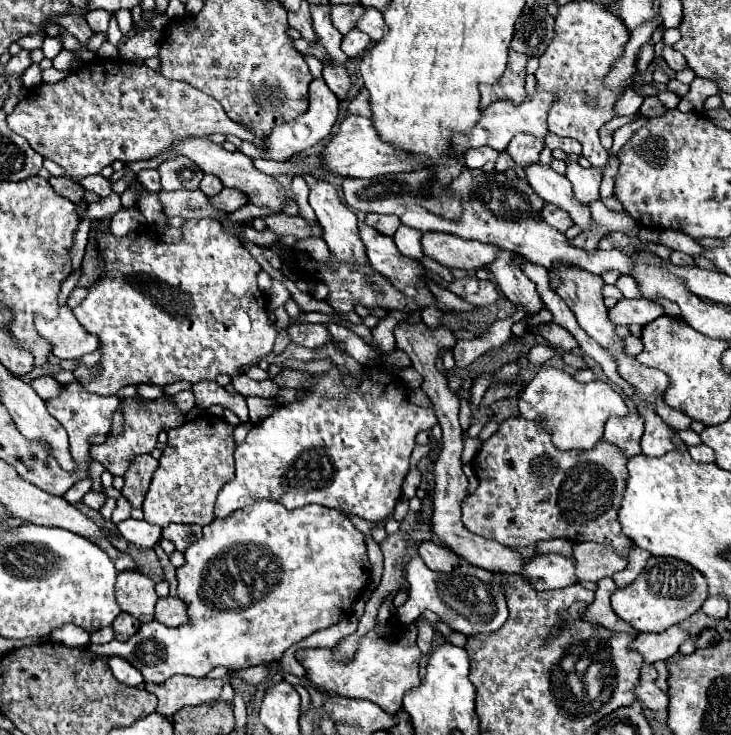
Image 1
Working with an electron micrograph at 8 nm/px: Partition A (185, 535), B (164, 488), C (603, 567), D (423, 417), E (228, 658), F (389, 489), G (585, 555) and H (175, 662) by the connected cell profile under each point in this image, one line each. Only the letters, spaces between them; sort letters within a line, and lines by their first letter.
A
B
C G
D F
E H

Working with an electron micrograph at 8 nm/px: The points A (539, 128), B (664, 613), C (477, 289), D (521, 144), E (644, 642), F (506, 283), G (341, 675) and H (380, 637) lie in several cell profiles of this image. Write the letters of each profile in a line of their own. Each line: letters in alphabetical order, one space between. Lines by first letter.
A
B
C
D
E
F
G H

